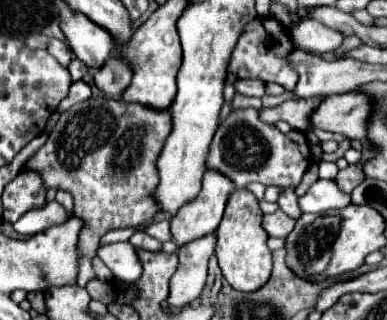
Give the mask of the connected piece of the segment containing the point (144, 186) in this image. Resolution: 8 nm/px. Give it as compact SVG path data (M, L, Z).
M88 98L66 112L60 114L54 130L50 132L46 144L24 164L26 170L34 170L40 174L46 190L56 188L70 192L74 198L74 214L84 220L84 230L80 234L80 274L78 286L86 286L94 280L92 258L100 246L102 234L114 228L138 226L150 220L158 212L158 204L152 194L158 186L158 168L156 160L164 148L168 134L172 132L172 114L170 110L154 110L142 104L126 104L122 100L112 98Z

